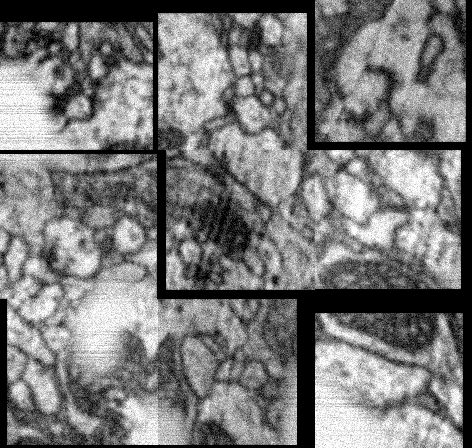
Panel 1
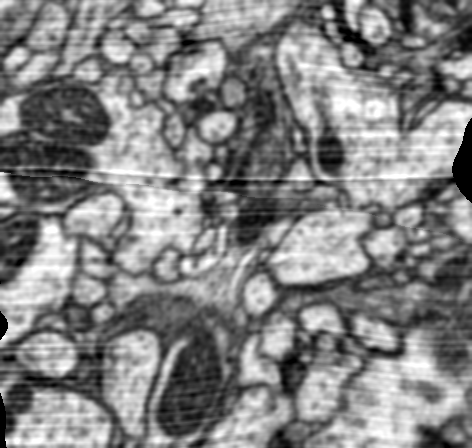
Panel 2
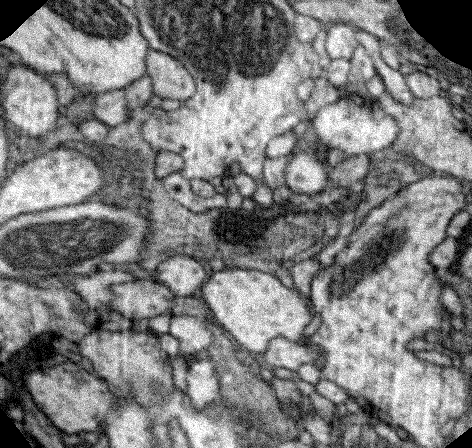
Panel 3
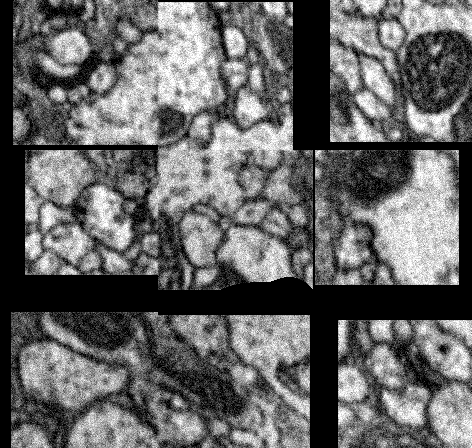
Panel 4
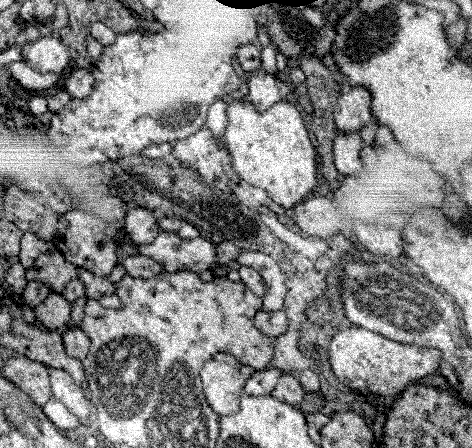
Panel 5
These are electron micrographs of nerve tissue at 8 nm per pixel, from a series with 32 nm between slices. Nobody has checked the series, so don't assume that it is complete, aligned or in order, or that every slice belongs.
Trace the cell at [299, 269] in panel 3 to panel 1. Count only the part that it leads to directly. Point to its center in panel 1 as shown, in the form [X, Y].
[202, 151]

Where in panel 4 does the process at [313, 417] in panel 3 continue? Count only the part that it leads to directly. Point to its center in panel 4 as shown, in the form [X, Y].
[275, 6]

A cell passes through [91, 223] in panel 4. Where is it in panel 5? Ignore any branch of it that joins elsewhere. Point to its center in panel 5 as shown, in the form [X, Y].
[82, 240]

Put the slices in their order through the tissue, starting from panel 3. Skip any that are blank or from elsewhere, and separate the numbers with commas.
3, 1, 2, 5, 4

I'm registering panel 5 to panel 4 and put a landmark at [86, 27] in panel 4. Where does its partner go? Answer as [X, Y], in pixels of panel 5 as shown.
[61, 35]

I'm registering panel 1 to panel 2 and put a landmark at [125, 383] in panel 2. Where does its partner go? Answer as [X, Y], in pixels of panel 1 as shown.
[365, 379]

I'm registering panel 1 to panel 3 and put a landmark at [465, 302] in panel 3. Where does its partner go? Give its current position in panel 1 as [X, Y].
[86, 54]

